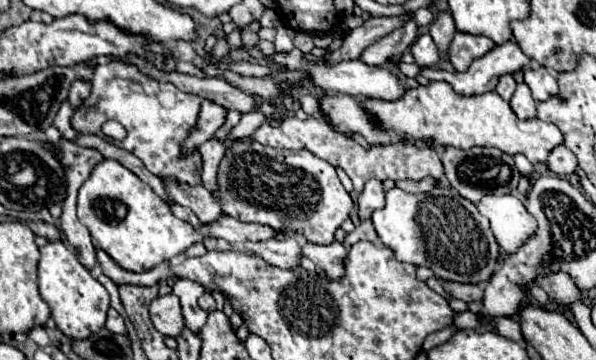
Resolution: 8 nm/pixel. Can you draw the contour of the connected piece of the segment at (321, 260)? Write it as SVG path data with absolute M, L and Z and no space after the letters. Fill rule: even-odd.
M302 241L302 253L326 273L328 279L340 279L344 275L344 259L346 259L346 249L342 243L334 241L332 245L318 247L314 243Z

